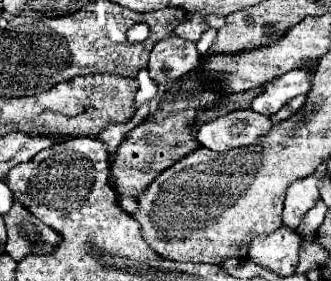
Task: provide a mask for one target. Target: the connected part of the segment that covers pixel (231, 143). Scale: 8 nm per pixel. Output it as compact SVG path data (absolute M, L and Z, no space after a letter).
M239 109L201 125L197 137L209 139L211 151L229 151L255 145L271 129L271 125L269 117L261 117L251 109Z

